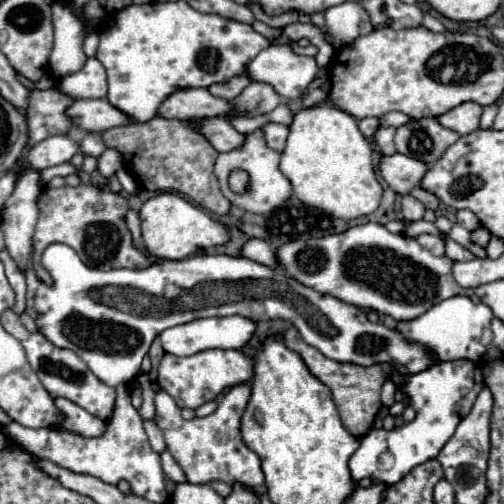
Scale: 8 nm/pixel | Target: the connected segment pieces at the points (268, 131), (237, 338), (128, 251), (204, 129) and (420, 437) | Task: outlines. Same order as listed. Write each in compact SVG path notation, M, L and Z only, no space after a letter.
M267 123L263 127L265 131L265 139L269 143L269 147L273 147L275 151L283 151L287 137L289 137L289 127L287 125L277 125L277 123Z
M233 315L233 317L209 317L209 319L195 319L193 323L183 323L177 327L171 327L169 331L163 331L159 335L159 341L165 349L165 353L171 355L195 355L199 351L207 349L241 349L253 335L255 323L247 317Z
M77 185L77 187L61 187L61 189L45 189L41 195L41 215L39 223L35 227L33 235L33 269L37 277L45 283L49 283L49 273L41 265L41 255L47 245L51 243L65 243L73 247L81 261L89 267L99 269L141 269L149 267L151 261L147 255L143 255L135 245L131 231L125 225L125 213L127 213L127 199L119 193L101 191L95 185Z
M197 119L195 129L219 151L231 151L243 143L243 135L237 133L227 119Z
M465 359L439 363L437 367L429 367L429 371L421 371L421 375L409 375L409 379L401 379L401 375L393 373L391 381L395 385L405 385L405 393L417 415L403 427L395 427L391 431L371 429L365 437L361 437L361 445L349 461L351 479L355 483L369 477L373 481L393 485L399 483L413 467L435 459L455 433L459 421L471 411L479 391L483 389L481 367Z

